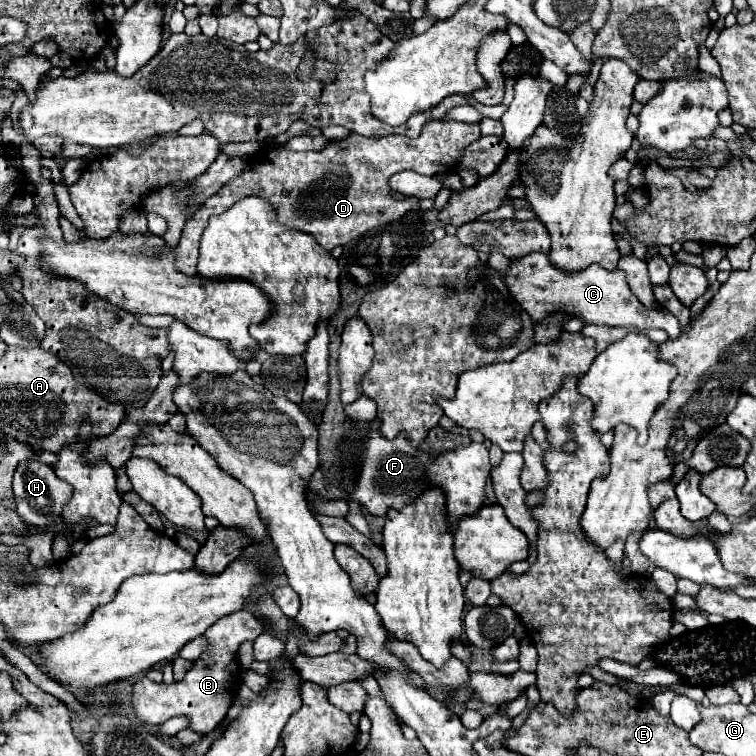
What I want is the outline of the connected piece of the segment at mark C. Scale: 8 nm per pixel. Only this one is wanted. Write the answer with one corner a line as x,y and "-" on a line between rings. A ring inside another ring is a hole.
530,253
526,257
518,257
510,261
502,279
510,291
510,295
530,313
532,321
542,321
544,317
566,311
568,315
580,317
586,323
608,325
608,327
638,327
638,329
664,329
672,339
678,337
680,325
678,319
668,309
646,309
640,301
630,293
626,285
626,277
620,269
608,271
600,265
590,265
578,273
564,273
550,265
548,257
542,253

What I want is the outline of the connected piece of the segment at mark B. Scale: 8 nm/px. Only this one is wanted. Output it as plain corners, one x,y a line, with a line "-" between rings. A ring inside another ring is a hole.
242,609
218,619
218,623
214,623
204,633
204,639
208,643
206,651
194,661
194,667
186,673
182,681
166,685
166,683
154,683
148,677
142,677
134,685
132,699
134,699
138,721
148,725
160,725
172,717
188,715
190,729
200,733
214,731
216,725
226,717
232,701
236,699
242,687
242,667
238,663
238,647
244,641
254,641
264,631
266,631
266,621
252,611

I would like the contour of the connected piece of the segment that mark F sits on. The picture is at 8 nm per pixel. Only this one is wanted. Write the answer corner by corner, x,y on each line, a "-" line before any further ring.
362,423
364,431
370,433
366,439
366,453
362,457
362,469
358,473
358,481
354,485
354,493
346,495
344,499
358,499
362,507
376,517
386,515
386,511
402,509
410,499
416,499
422,491
430,485
442,487
448,501
448,523
454,527
460,517
478,511
484,503
484,485
486,477
492,469
488,461
488,449
482,443
470,443
466,447
458,447
456,451
442,453
438,459
432,459
428,453
408,445
402,437
394,441
386,441
380,437
378,431
372,431
368,423

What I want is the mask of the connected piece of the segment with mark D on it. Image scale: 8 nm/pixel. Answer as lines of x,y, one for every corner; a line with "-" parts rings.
428,121
418,139
406,135
364,137
350,133
346,139
330,141
322,151
292,151
286,145
266,147
246,161
242,173
230,179
216,195
212,195
184,225
180,243
176,247
174,267
184,275
198,275
198,247
202,231
212,215
220,215
230,209
240,197
256,195
266,199
282,225
312,235
320,247
332,251
338,245
346,245
364,233
398,221
412,211
420,211
418,197
394,199
394,191
388,179
404,169
412,169
420,175
440,175
456,171
460,153
478,137
480,125
460,121

